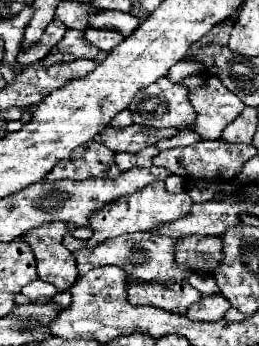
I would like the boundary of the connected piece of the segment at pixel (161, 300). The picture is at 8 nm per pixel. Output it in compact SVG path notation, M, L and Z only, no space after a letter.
M179 281L173 287L137 283L129 287L127 299L131 305L153 305L177 315L185 315L187 309L197 303L197 299L201 299L201 293L193 289L187 281Z

